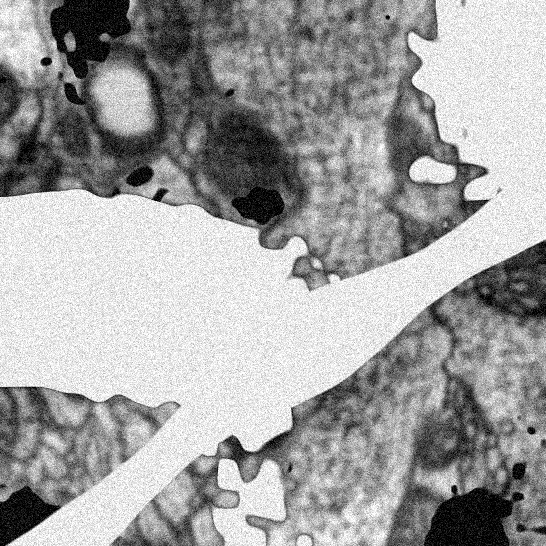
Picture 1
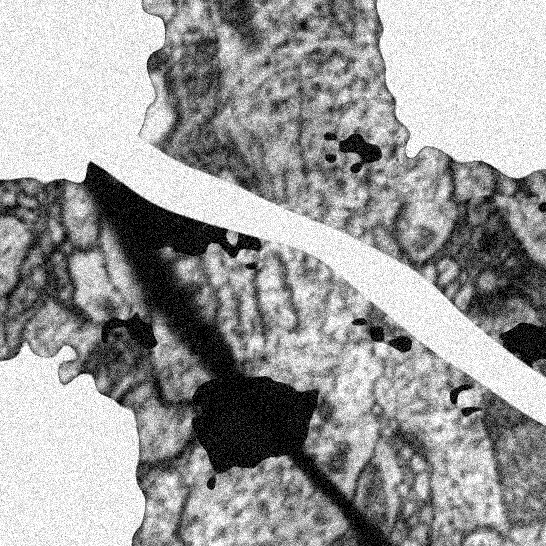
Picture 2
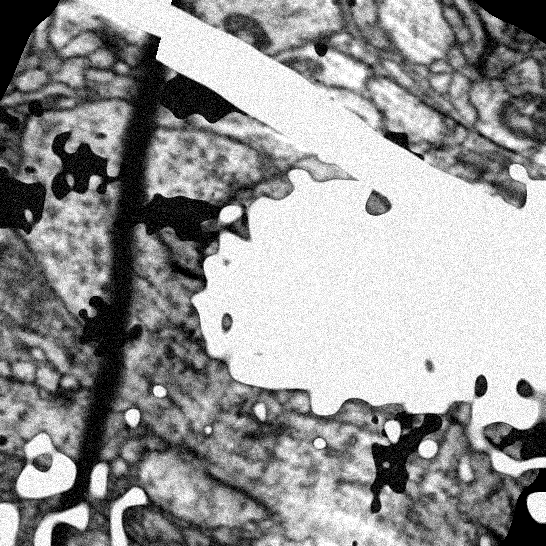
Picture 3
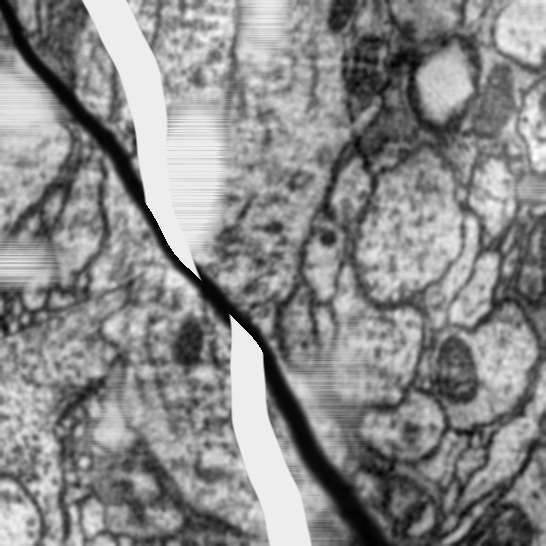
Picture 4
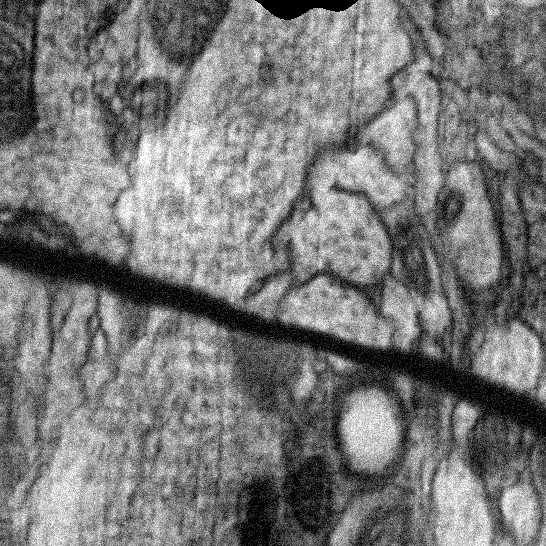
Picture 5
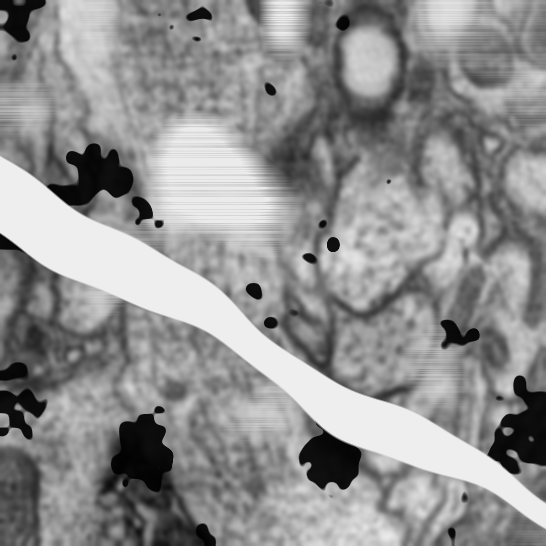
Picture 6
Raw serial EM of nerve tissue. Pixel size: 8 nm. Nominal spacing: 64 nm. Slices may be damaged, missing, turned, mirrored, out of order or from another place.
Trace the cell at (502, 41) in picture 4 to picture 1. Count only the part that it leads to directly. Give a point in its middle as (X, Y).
(6, 20)

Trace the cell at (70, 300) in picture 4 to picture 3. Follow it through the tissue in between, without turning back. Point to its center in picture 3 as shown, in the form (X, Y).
(130, 451)

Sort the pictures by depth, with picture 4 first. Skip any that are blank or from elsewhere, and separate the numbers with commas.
4, 2, 3, 6, 5, 1

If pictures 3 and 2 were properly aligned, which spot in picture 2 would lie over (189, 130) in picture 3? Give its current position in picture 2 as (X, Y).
(158, 374)

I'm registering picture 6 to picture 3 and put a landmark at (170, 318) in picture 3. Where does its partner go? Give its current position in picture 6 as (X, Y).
(221, 351)

